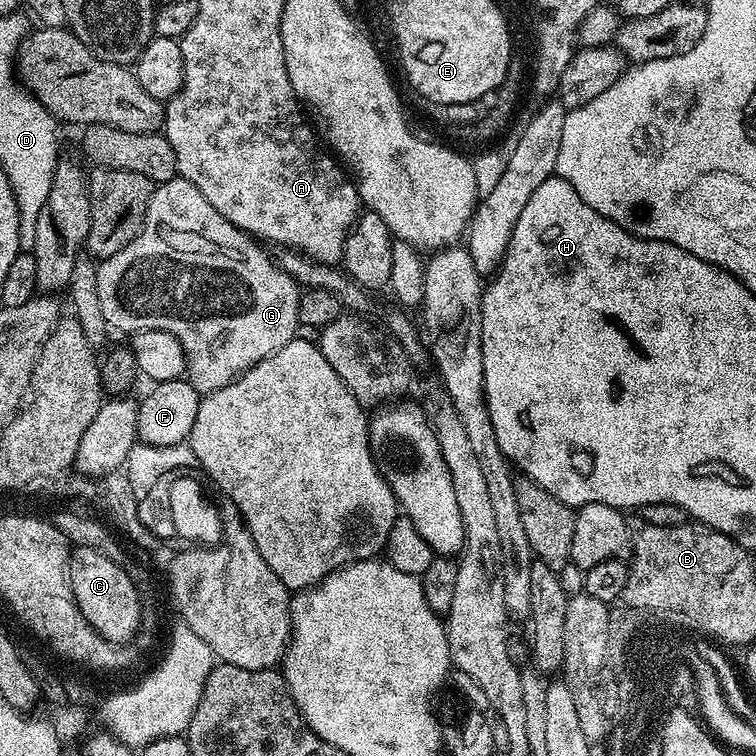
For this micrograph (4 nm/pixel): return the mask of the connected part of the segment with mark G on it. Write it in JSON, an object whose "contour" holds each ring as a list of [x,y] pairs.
{"contour":[[[177,178],[168,180],[164,184],[155,185],[140,233],[125,248],[118,250],[118,254],[99,261],[96,273],[98,274],[98,302],[102,302],[102,314],[108,325],[113,329],[121,328],[125,334],[133,332],[172,334],[184,351],[184,357],[188,363],[186,378],[194,386],[194,390],[201,394],[222,390],[222,386],[231,384],[233,380],[238,379],[247,368],[253,368],[267,356],[272,356],[278,350],[282,350],[282,346],[286,346],[298,336],[296,328],[298,329],[300,324],[298,306],[302,291],[301,285],[297,284],[294,278],[290,278],[290,274],[286,274],[280,269],[279,263],[273,257],[271,260],[259,247],[263,248],[248,233],[243,232],[241,228],[234,227],[226,218],[222,218],[222,214],[218,214],[218,210],[214,210],[214,206],[210,206],[210,202],[206,202],[206,198],[202,198],[202,190],[198,190],[198,186],[194,186],[190,181]]]}

